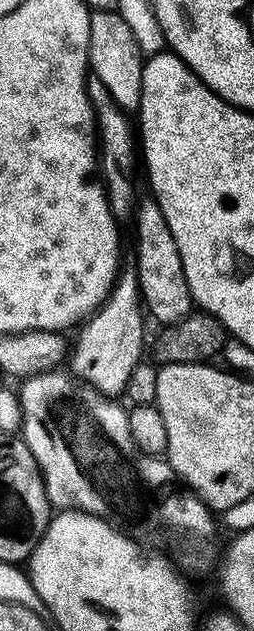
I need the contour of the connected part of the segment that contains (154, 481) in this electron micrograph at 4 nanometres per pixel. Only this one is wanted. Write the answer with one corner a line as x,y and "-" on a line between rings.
67,370
39,372
26,377
20,384
23,385
18,385
17,393
23,415
21,439
27,443
43,476
52,509
87,512
108,522
114,521
114,516
123,516
122,527
134,539
146,541
148,545
170,542
170,555
180,567
190,565
193,572
210,570
211,561
217,558
213,554
215,544
211,541
215,536
215,524
217,528
216,517
194,492
176,483
175,471
163,456
145,454
133,443
127,421
128,409
122,408
118,399
102,396
97,389
76,380

